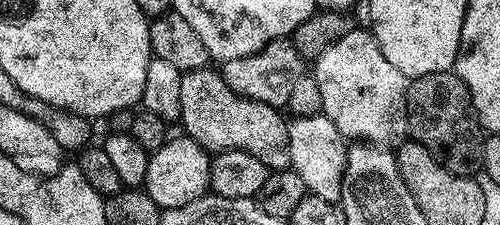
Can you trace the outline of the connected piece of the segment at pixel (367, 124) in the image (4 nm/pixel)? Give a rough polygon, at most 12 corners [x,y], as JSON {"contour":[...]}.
{"contour":[[353,27],[314,61],[345,138],[408,136],[409,77]]}

